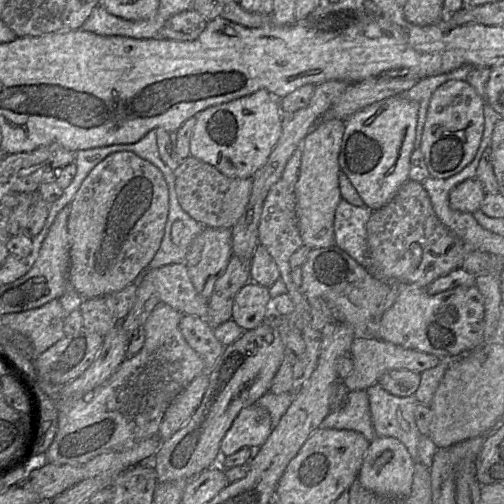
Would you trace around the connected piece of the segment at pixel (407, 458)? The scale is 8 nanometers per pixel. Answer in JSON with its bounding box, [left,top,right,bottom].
[357,436,415,498]

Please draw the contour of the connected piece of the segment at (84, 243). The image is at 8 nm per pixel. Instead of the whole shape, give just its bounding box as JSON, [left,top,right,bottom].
[69,151,169,299]

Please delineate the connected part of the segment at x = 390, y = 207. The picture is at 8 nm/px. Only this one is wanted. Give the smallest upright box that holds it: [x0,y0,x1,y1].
[367,181,470,288]

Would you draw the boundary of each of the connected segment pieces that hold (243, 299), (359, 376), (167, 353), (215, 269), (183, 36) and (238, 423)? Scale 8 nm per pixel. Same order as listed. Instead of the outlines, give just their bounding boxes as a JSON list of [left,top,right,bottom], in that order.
[[232,281,273,331],[340,338,441,391],[39,303,208,465],[185,227,232,300],[159,9,208,41],[220,404,273,456]]

